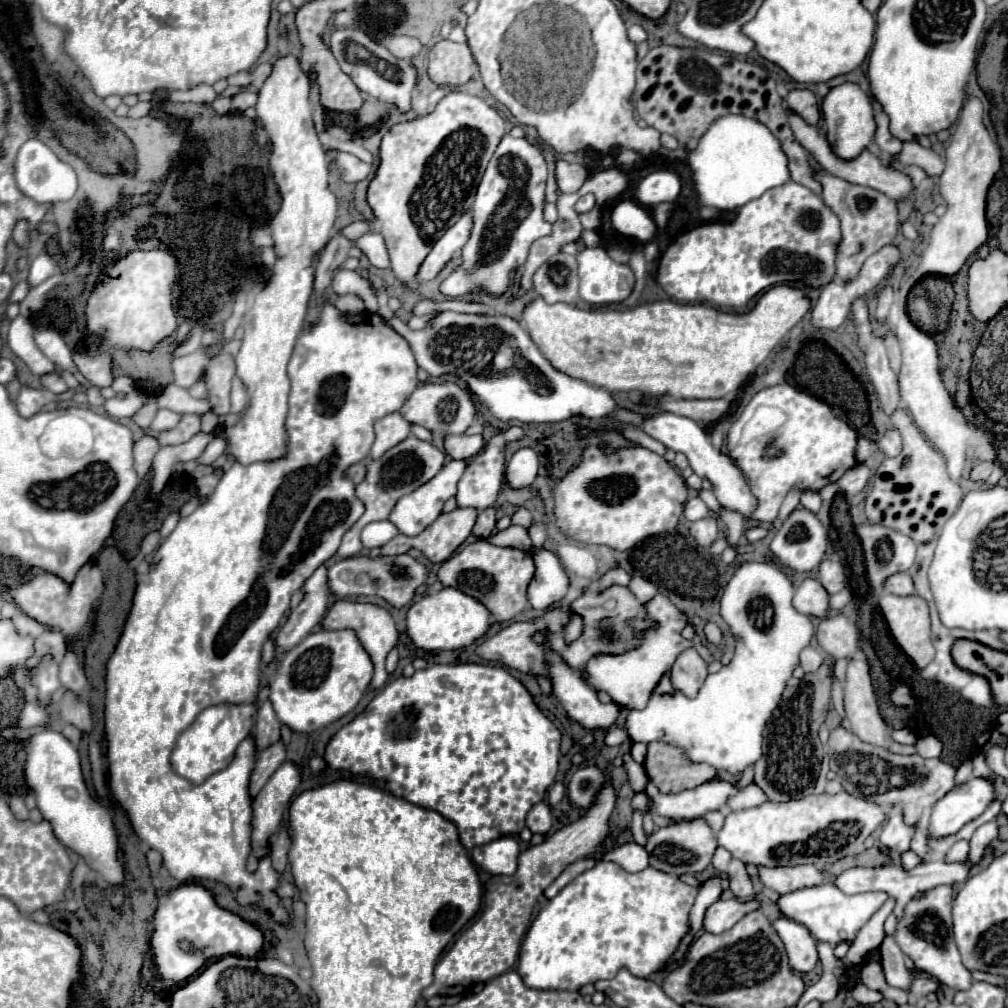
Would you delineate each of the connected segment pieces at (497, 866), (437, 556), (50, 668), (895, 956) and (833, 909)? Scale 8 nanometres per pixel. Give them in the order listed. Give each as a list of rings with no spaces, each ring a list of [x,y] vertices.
[[[506,836],[506,838],[498,838],[498,840],[482,844],[482,846],[474,846],[470,854],[472,854],[474,864],[478,868],[482,868],[484,872],[490,872],[496,876],[500,876],[500,874],[510,876],[518,868],[520,848],[514,838]]]
[[[456,508],[450,514],[440,514],[418,536],[398,534],[392,538],[382,548],[382,554],[404,554],[410,548],[416,548],[430,562],[444,562],[470,536],[476,514],[476,508]]]
[[[44,658],[42,664],[36,668],[34,684],[38,686],[42,704],[48,706],[48,704],[50,704],[52,692],[56,692],[56,690],[60,688],[60,680],[58,680],[58,664],[56,664],[52,658]]]
[[[884,938],[882,946],[880,946],[880,962],[886,974],[886,982],[890,986],[898,986],[902,990],[910,990],[912,986],[912,972],[906,968],[904,964],[904,952],[900,950],[900,946],[894,942],[894,938]]]
[[[818,884],[812,888],[800,888],[788,894],[780,894],[778,898],[778,910],[782,916],[804,924],[816,940],[826,940],[832,946],[836,946],[840,940],[852,942],[858,934],[858,930],[870,920],[870,916],[888,900],[886,892],[866,892],[866,894],[844,894],[836,886]]]

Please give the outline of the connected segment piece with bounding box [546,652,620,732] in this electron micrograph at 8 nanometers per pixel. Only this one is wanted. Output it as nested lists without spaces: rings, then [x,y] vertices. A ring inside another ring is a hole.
[[[548,652],[546,664],[548,664],[548,668],[550,668],[550,678],[552,678],[552,686],[554,686],[554,696],[560,700],[560,704],[564,706],[564,710],[568,712],[568,716],[570,716],[572,720],[576,720],[580,726],[584,726],[584,728],[588,728],[588,730],[604,730],[604,732],[608,732],[608,730],[616,724],[616,720],[618,720],[618,716],[620,716],[620,708],[618,708],[614,702],[602,704],[602,702],[598,700],[598,696],[596,696],[596,690],[590,688],[590,686],[588,686],[574,670],[570,670],[570,668],[562,662],[562,658],[558,658],[556,654]]]

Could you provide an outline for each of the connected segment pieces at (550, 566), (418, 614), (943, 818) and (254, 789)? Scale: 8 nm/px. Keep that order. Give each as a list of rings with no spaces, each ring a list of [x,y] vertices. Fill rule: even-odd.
[[[532,548],[530,552],[534,552],[536,572],[528,584],[528,602],[536,610],[546,610],[566,596],[568,576],[554,552],[546,548]]]
[[[442,588],[436,594],[424,596],[414,602],[406,616],[406,628],[412,642],[422,650],[462,650],[482,638],[492,624],[490,610],[454,588]]]
[[[972,778],[972,780],[968,780],[966,784],[958,784],[958,786],[954,786],[944,798],[940,798],[940,800],[934,804],[928,832],[930,832],[932,836],[936,836],[936,838],[956,834],[966,822],[970,822],[970,820],[974,820],[976,816],[980,816],[980,814],[988,808],[988,804],[990,804],[992,800],[994,800],[994,782],[988,780],[988,778]]]
[[[278,740],[278,742],[270,744],[268,748],[264,748],[258,754],[258,762],[256,762],[252,778],[250,778],[250,796],[256,796],[262,790],[262,786],[280,768],[280,764],[284,764],[284,760],[286,760],[284,740]]]

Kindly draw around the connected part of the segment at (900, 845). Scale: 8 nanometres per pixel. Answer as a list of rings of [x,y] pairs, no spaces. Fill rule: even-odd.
[[[894,808],[894,810],[890,810],[890,814],[886,818],[884,830],[880,834],[880,842],[890,852],[904,852],[910,848],[910,840],[914,836],[916,828],[918,828],[918,824],[906,824],[902,810]]]

